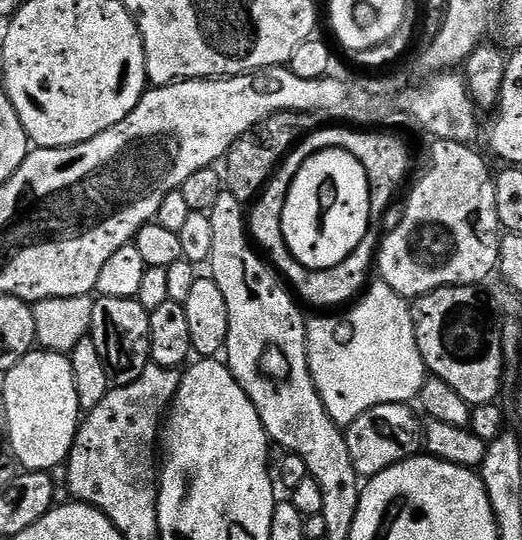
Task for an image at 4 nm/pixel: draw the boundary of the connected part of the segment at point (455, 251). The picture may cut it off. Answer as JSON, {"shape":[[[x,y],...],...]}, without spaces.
{"shape":[[[439,139],[433,144],[435,147],[430,151],[430,168],[422,175],[422,180],[415,185],[410,191],[410,200],[406,203],[406,208],[402,211],[402,220],[391,229],[385,232],[384,238],[381,240],[378,253],[376,256],[376,271],[380,274],[381,282],[388,284],[396,294],[402,296],[407,301],[419,299],[422,295],[432,293],[441,287],[473,287],[482,285],[482,282],[491,274],[495,274],[498,266],[498,254],[500,253],[500,241],[504,234],[498,214],[496,213],[496,189],[494,188],[494,175],[490,167],[477,155],[473,150],[473,146],[465,143],[457,143],[456,141],[448,141],[447,139]]]}

